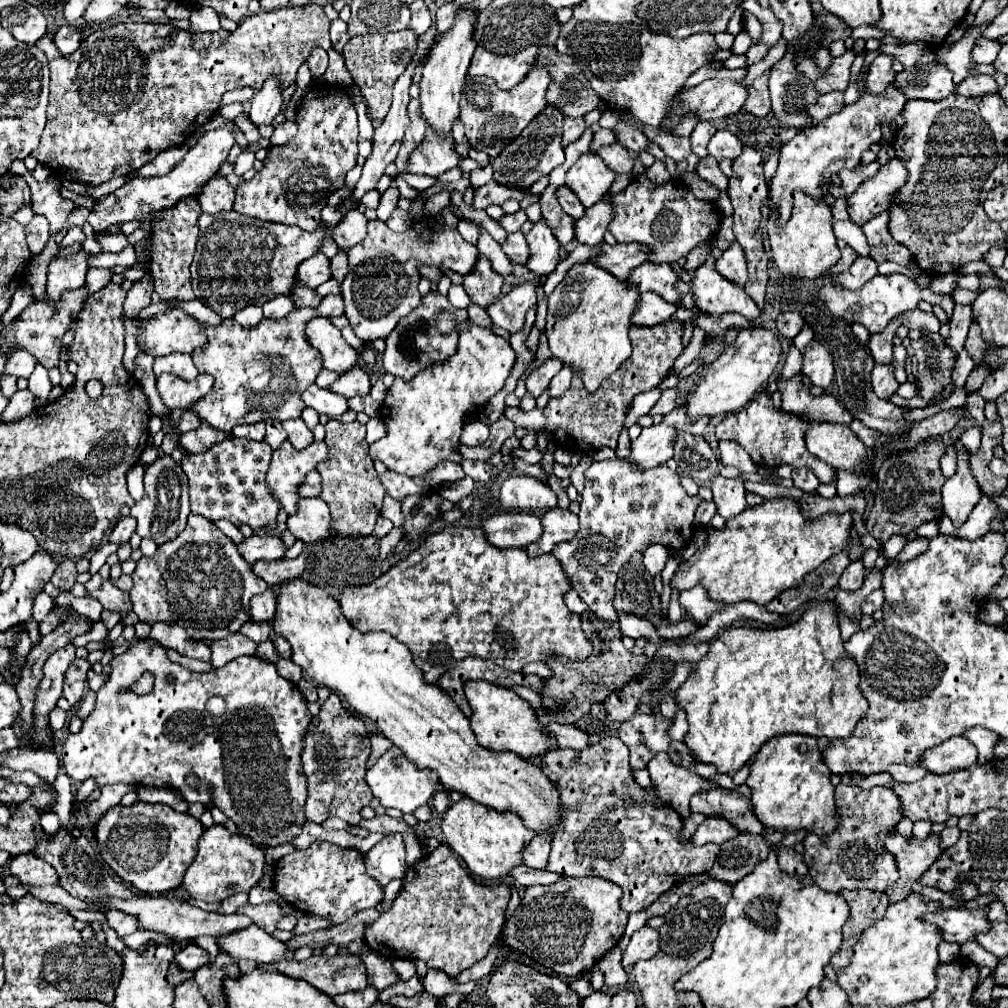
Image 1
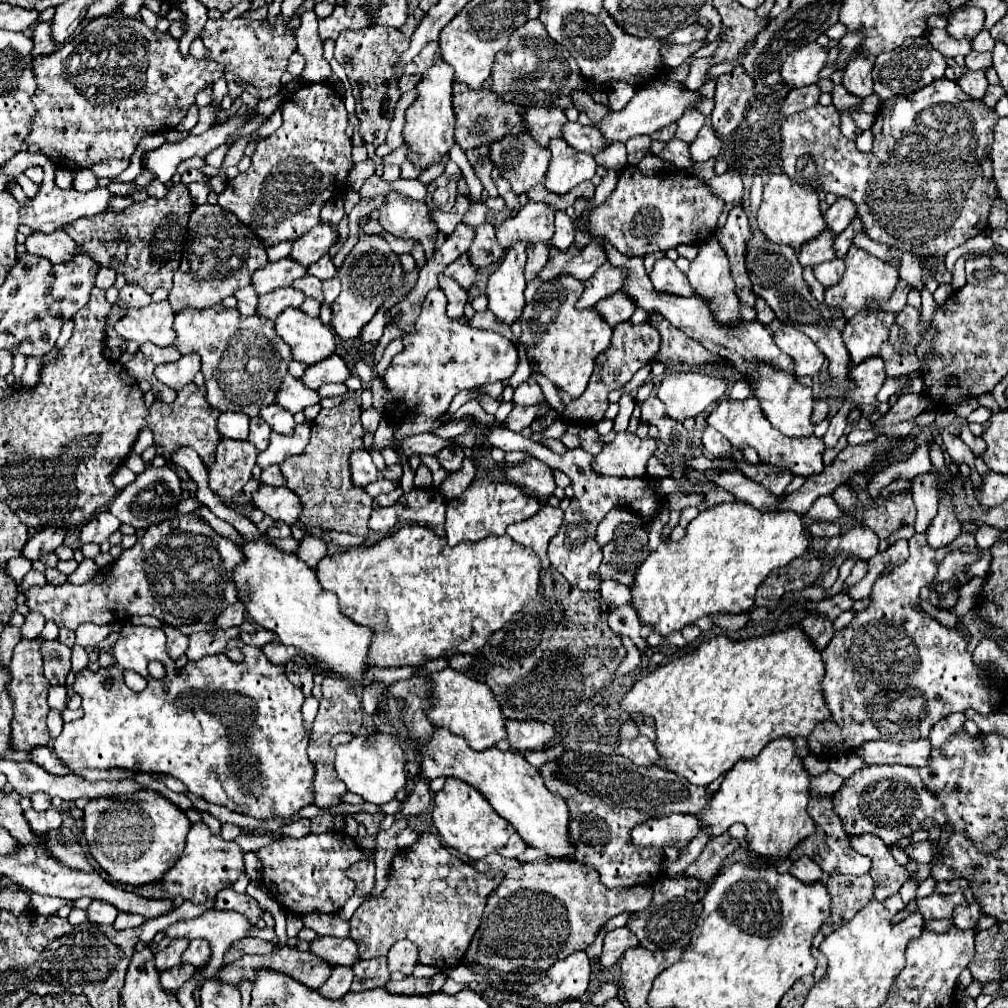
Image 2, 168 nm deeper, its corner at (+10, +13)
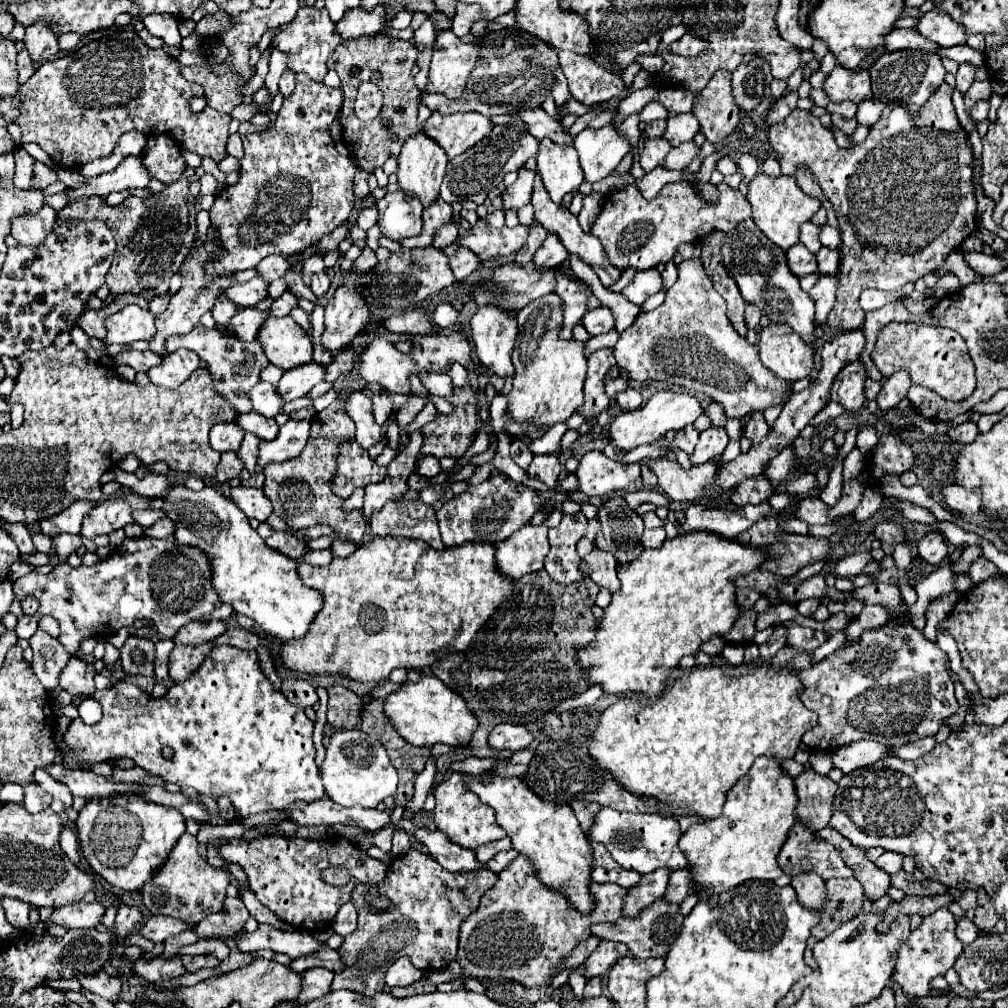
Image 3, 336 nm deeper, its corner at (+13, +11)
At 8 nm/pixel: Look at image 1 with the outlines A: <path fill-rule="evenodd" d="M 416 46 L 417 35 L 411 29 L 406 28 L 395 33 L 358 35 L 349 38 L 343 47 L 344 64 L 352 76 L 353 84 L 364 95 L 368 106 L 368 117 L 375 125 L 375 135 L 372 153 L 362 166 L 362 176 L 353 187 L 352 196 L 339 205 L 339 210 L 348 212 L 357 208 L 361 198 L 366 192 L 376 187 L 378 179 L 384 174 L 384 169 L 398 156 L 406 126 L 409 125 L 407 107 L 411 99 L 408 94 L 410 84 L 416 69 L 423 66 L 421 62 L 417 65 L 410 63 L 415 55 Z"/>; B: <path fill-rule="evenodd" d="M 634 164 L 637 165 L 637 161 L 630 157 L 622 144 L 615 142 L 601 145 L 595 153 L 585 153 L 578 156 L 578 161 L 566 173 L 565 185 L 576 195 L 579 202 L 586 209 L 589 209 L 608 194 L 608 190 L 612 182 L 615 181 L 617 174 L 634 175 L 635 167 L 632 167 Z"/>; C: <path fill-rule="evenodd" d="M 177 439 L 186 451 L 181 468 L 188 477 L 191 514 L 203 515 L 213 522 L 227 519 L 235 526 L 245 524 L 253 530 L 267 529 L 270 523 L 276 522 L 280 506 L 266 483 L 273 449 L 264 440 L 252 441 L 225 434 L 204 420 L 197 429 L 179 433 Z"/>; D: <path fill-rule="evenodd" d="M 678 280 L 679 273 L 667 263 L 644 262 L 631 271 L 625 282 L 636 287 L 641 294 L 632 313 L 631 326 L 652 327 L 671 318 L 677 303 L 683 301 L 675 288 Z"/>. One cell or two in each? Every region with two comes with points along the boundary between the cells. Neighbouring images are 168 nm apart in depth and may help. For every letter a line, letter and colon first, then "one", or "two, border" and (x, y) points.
A: two, border (409, 62), (393, 82), (392, 97), (385, 117), (380, 123), (375, 125)
B: two, border (594, 153), (605, 163), (616, 174)
C: two, border (230, 435), (204, 451), (186, 454)
D: two, border (641, 294), (651, 290), (669, 302), (676, 304)

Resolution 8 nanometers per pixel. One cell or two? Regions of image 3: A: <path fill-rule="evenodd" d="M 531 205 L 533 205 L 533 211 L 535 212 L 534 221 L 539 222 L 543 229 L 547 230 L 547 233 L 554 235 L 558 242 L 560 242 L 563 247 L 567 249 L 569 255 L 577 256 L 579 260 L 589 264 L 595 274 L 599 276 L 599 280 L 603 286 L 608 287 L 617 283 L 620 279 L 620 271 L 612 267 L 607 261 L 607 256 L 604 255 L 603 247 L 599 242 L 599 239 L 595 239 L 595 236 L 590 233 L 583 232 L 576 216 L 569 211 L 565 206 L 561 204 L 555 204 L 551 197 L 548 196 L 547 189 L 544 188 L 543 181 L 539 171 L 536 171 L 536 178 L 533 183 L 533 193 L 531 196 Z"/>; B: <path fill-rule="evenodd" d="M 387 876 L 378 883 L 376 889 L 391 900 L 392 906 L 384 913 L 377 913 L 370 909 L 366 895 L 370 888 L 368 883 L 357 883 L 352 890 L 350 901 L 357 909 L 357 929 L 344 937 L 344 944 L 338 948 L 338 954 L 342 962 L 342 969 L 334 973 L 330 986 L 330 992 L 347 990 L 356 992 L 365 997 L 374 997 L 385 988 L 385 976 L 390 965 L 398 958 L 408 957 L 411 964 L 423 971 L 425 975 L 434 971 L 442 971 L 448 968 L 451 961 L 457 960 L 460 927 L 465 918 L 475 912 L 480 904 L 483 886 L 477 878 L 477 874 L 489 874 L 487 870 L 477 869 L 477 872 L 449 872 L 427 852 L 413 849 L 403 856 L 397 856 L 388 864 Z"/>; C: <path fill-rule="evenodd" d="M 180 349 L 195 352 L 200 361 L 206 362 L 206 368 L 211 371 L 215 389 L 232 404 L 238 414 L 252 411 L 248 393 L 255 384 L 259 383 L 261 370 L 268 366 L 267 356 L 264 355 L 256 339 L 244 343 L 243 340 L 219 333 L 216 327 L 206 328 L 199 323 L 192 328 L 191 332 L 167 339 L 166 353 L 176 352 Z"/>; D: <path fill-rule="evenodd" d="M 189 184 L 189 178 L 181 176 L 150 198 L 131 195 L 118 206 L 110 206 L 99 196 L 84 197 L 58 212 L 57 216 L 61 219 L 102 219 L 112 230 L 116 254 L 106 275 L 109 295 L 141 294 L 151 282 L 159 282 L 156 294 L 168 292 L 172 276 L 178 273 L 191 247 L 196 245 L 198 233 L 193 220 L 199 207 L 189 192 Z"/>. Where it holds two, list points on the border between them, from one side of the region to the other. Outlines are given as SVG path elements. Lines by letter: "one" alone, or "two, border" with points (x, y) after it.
A: one
B: one
C: one
D: one

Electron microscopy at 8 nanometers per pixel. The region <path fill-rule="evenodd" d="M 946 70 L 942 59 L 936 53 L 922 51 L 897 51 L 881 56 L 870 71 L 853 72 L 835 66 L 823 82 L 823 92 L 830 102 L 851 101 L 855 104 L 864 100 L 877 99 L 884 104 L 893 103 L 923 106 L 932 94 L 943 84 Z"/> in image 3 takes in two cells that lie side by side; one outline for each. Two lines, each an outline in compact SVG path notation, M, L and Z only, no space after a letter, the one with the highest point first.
M897 51L881 56L880 60L871 67L870 79L874 99L884 104L893 103L923 106L932 94L943 84L946 70L942 59L936 53L922 51Z
M835 66L823 82L823 92L830 102L851 101L855 104L874 99L869 71L853 72Z

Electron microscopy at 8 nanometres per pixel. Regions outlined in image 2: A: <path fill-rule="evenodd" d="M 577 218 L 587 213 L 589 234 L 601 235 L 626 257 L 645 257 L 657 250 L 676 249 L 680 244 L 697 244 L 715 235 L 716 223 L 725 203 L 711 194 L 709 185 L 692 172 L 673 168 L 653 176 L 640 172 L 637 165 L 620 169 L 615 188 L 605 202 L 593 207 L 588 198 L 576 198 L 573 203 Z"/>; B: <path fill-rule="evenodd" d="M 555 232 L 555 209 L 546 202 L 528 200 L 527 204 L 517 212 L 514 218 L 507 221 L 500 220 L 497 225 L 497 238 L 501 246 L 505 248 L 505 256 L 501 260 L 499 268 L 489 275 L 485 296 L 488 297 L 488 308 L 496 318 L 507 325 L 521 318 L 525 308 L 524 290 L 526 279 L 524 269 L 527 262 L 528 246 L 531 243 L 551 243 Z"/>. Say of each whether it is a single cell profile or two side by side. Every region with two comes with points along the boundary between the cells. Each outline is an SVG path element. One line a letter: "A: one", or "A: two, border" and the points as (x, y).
A: one
B: two, border (531, 242), (528, 240), (517, 240), (505, 249)

